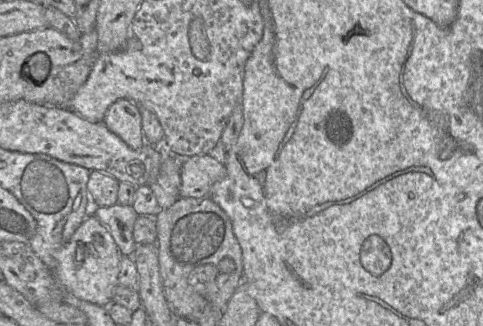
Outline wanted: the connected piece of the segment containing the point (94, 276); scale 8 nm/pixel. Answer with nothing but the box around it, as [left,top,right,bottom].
[55,214,121,307]

